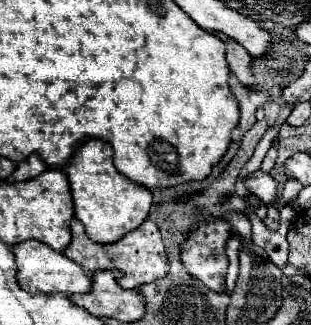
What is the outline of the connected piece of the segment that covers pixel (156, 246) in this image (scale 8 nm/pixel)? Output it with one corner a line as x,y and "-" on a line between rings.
77,218
71,220
71,234
73,234
73,240
71,240
69,248
65,248
63,254
67,254
73,262
83,266
91,274
99,272
99,270
119,270
119,272
123,272
125,278
123,278
121,286
125,290
135,290
137,286
147,284
147,282
155,282
155,280
163,278
167,274
169,264
167,264
167,254
165,254
165,248
163,248
163,238
161,238
159,228
153,224
153,220
145,220
137,230
129,232
119,242
105,244
105,246
99,246
93,240
89,240
83,224

